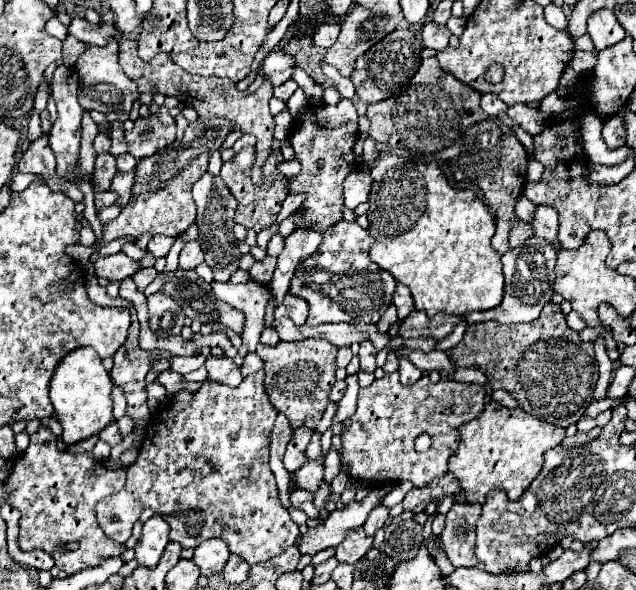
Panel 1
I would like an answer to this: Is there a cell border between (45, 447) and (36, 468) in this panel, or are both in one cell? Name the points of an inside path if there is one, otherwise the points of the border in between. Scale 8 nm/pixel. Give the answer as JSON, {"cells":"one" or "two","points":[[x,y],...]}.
{"cells":"one","points":[[39,458]]}

